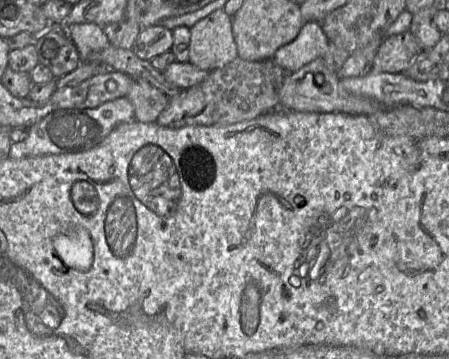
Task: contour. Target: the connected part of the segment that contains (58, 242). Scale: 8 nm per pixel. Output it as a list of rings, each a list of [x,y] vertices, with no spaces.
[[[82,227],[70,229],[53,238],[53,246],[63,262],[79,271],[87,270],[93,261],[93,243]]]

